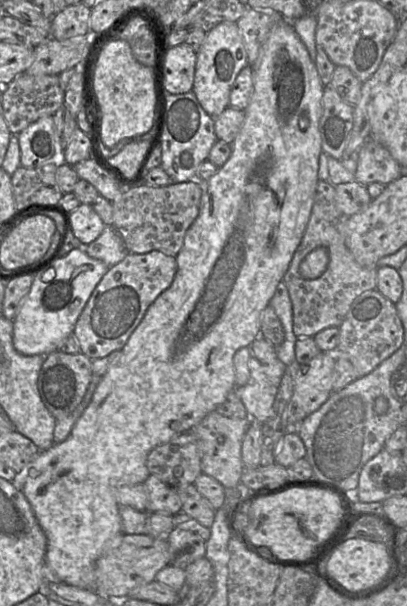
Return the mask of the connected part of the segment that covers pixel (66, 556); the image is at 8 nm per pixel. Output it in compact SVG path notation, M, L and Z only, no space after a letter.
M286 19L279 21L278 24L276 24L272 27L266 41L264 42L264 44L260 48L258 58L251 65L251 69L253 70L253 72L252 72L252 83L253 84L252 84L251 97L250 97L248 106L244 111L244 122L243 122L236 138L234 139L234 141L230 145L231 146L231 153L230 153L228 160L226 161L226 163L222 167L218 168L217 172L212 177L210 177L209 180L204 181L201 179L196 179L195 176L194 176L194 180L190 180L190 182L196 182L202 189L202 196L201 196L201 200L200 200L200 209L199 209L199 214L198 214L197 218L195 219L195 221L192 223L192 225L189 227L189 229L187 230L187 232L185 234L181 250L179 251L179 253L175 257L176 263L177 263L177 271L176 271L176 275L174 277L172 284L170 285L169 288L167 288L164 292L162 292L155 299L155 301L149 306L143 319L141 320L139 325L136 327L136 329L133 331L133 333L129 337L125 346L121 350L118 351L119 352L118 356L116 356L116 359L112 362L112 364L108 368L107 372L102 376L101 380L95 386L90 401L88 402L88 404L86 405L86 407L82 411L81 415L79 416L79 418L75 422L68 438L66 440L64 440L63 442L54 444L52 447L50 447L49 449L47 449L45 451L41 451L39 456L31 464L28 465L28 475L27 475L22 492L23 492L24 496L26 497L26 499L28 500L28 502L30 503L31 508L34 512L34 515L35 515L40 527L44 531L46 538L47 538L47 550L46 550L46 555L45 555L44 575L45 575L45 580L48 583L65 583L67 585L75 586L78 588L93 590L94 571L95 571L96 560L121 535L123 535L122 531L121 531L121 519L120 519L120 514L119 514L119 505L118 505L117 500L116 500L117 490L122 486L143 484L145 482L145 480L149 477L149 471L146 467L146 460L147 460L147 456L148 456L149 452L151 450L153 450L155 447L167 443L168 441L175 438L176 436L179 436L180 434L188 432L192 427L197 425L206 415L208 415L210 412L215 410L218 406L223 404L226 401L229 394L231 394L235 390L236 383L235 383L235 370L234 370L234 364L233 364L234 354L236 353L237 350L239 350L242 347L250 347L250 345L260 336L261 313L267 306L269 306L269 302L270 302L272 296L274 295L275 290L276 290L278 284L282 281L282 278L289 267L289 264L292 260L292 257L293 257L297 247L299 246L299 244L302 240L303 234L305 232L306 226L308 224L308 221L309 221L309 218L311 215L311 210L312 210L312 206L314 203L314 197L315 197L317 185L319 182L319 177L318 177L319 157L323 151L322 151L322 146L321 146L321 136L320 136L318 125L319 125L319 119L320 119L321 114L322 114L321 99L323 96L324 85L321 82L321 79L318 75L316 65L315 65L314 61L310 58L310 55L309 55L307 48L305 47L305 45L303 44L303 42L300 40L299 36L295 32L292 22L288 21Z

